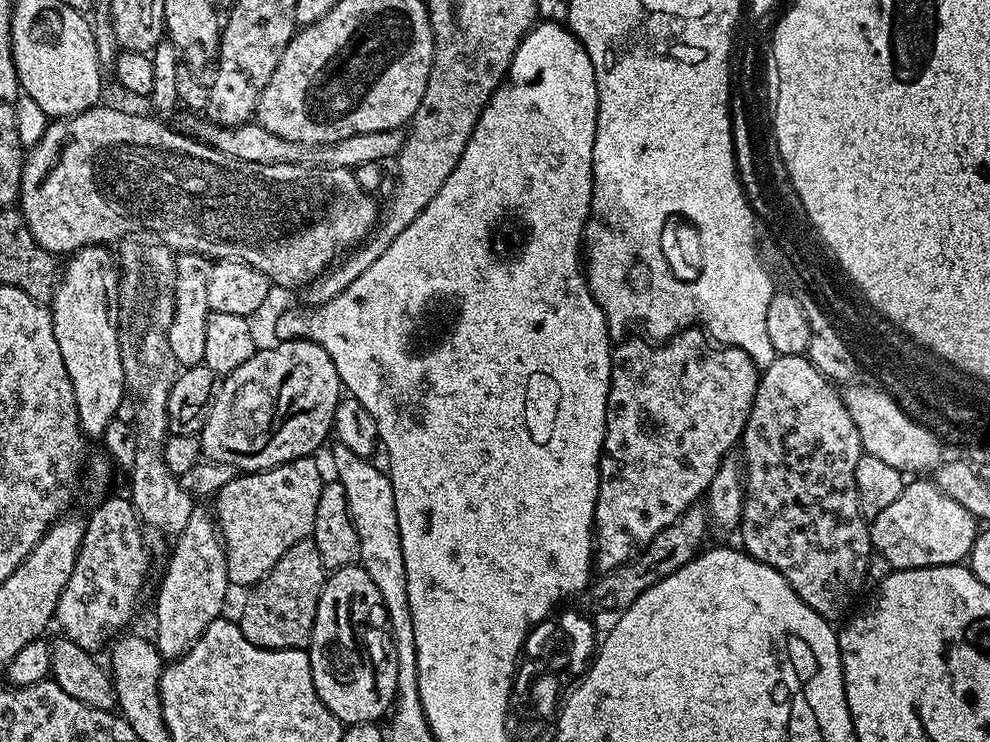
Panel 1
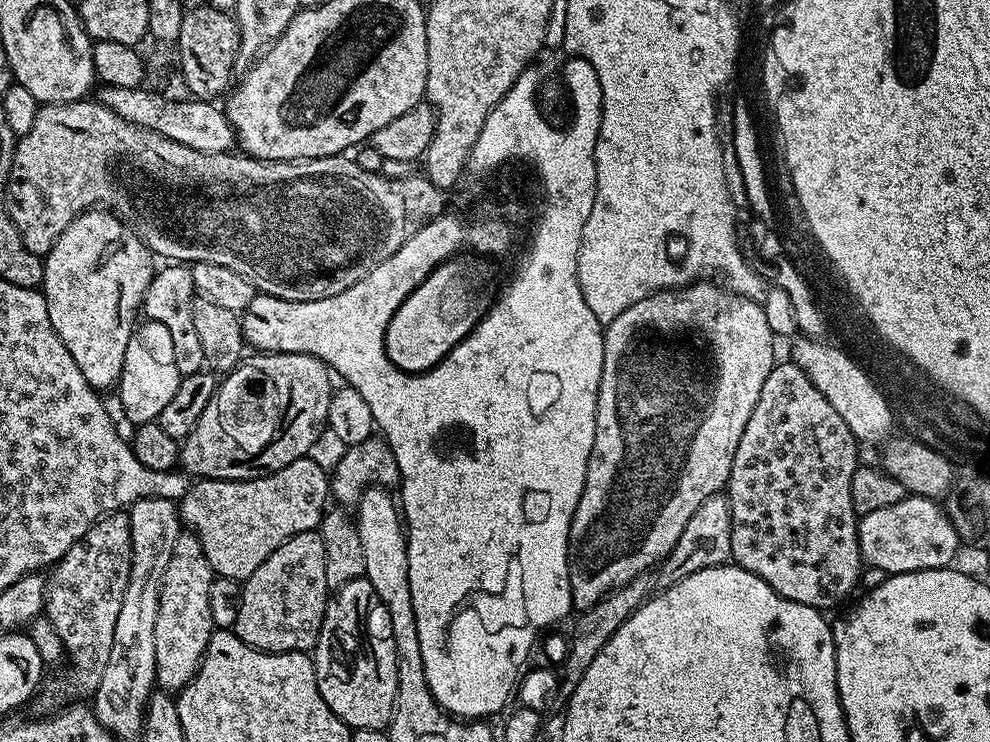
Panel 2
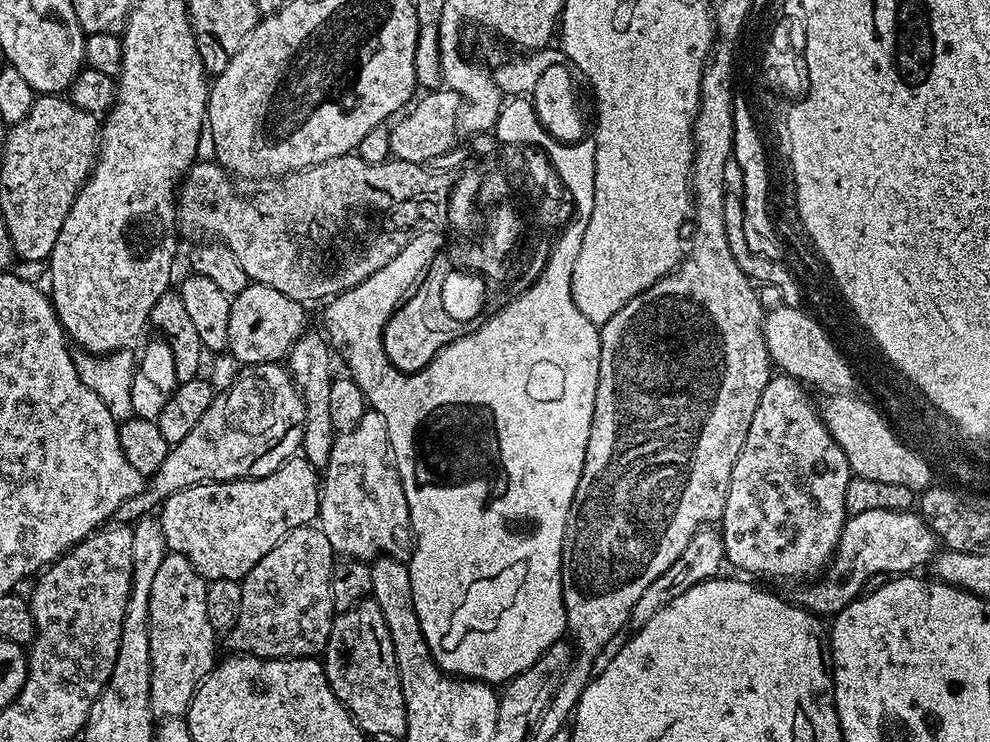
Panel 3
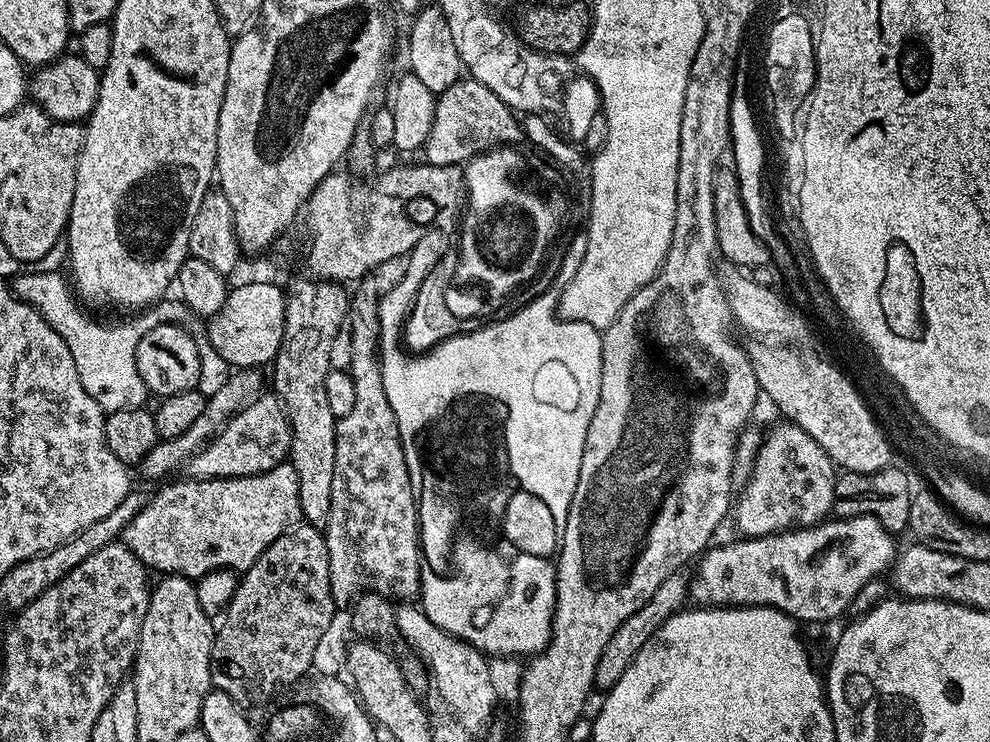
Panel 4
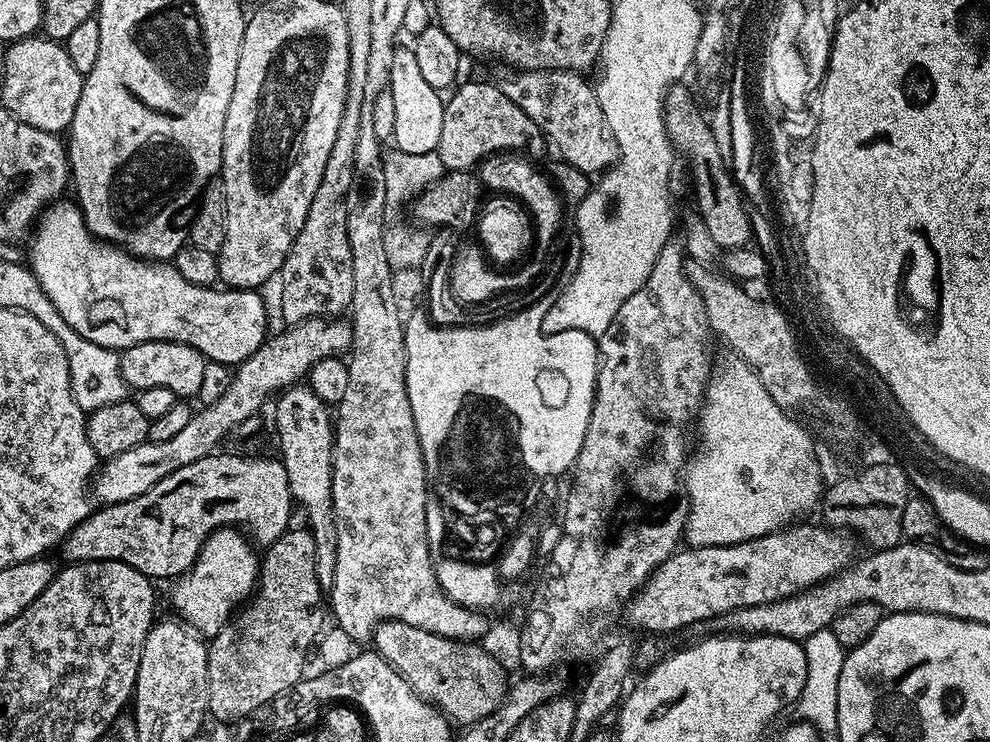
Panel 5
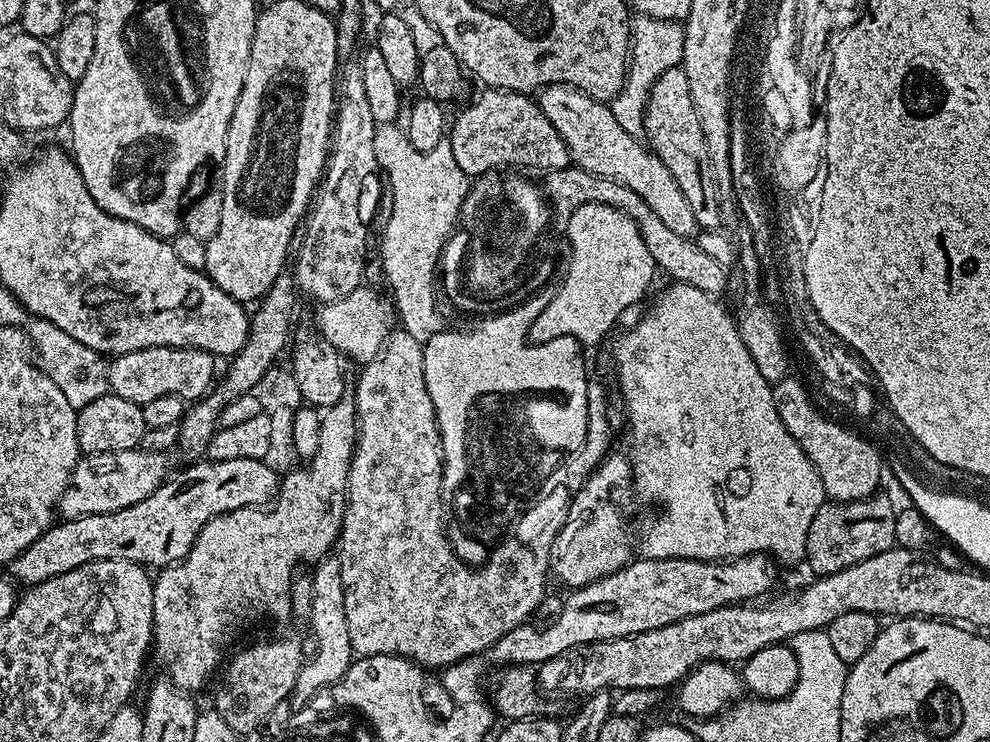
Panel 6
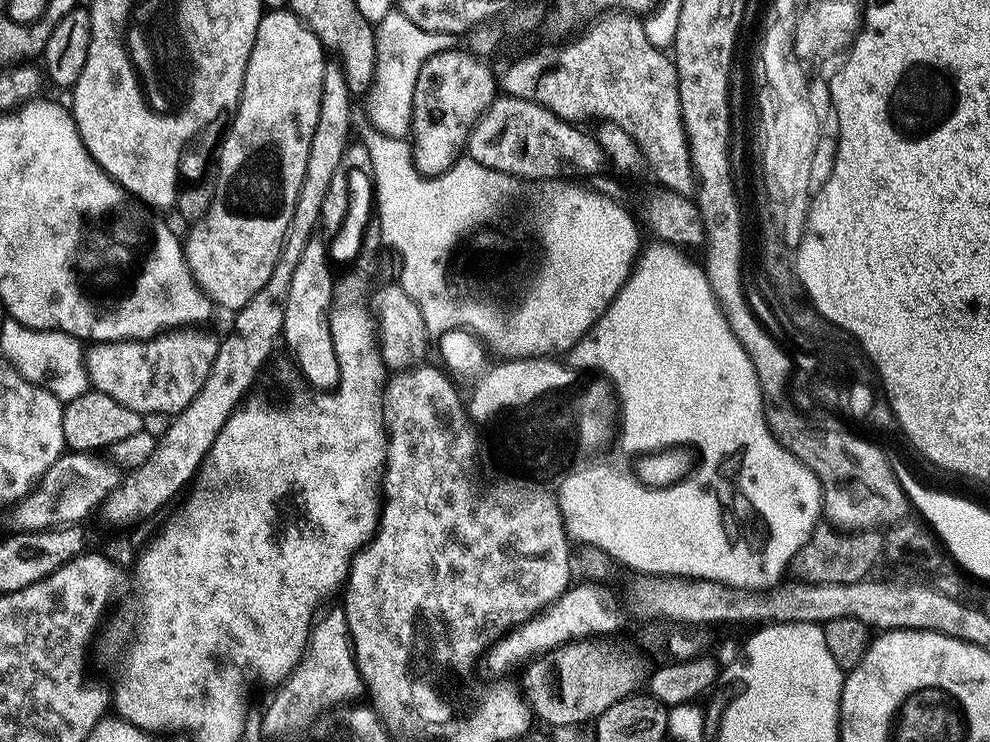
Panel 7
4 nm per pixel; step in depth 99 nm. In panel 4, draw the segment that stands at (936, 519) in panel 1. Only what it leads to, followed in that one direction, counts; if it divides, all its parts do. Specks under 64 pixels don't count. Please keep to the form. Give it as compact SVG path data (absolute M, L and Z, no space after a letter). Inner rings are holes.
M873 516L829 518L823 524L812 524L809 528L735 539L729 544L717 543L699 557L696 573L693 571L690 576L691 599L700 606L777 608L797 622L809 620L812 624L844 616L862 586L887 573L898 555L897 537Z

